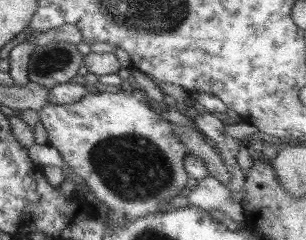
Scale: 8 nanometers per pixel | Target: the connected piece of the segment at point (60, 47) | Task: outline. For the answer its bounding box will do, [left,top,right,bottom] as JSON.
[27,42,83,87]

